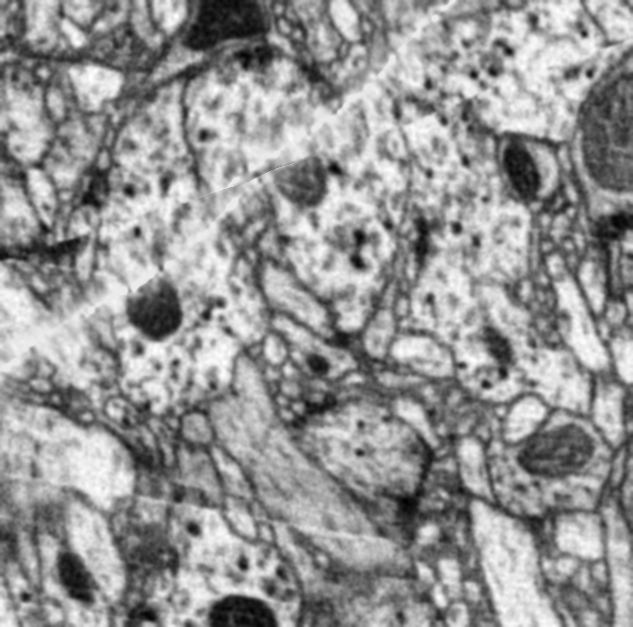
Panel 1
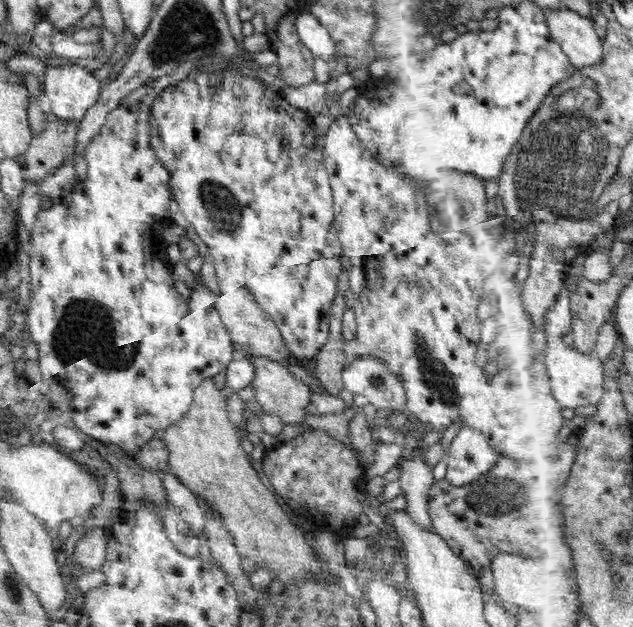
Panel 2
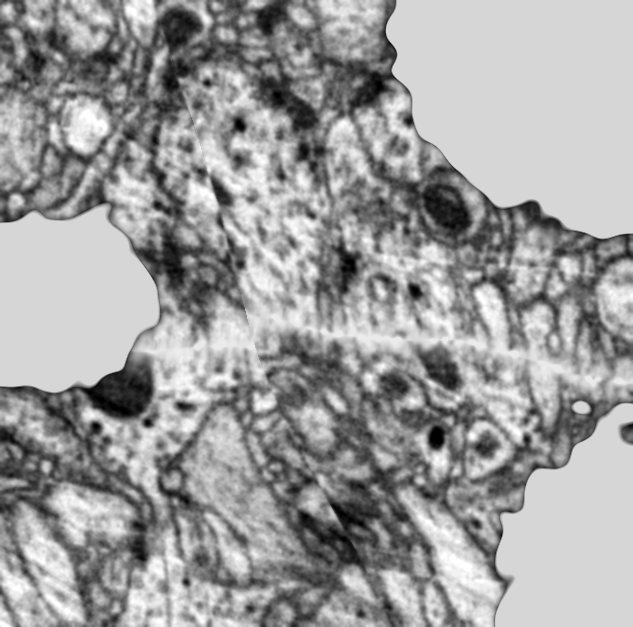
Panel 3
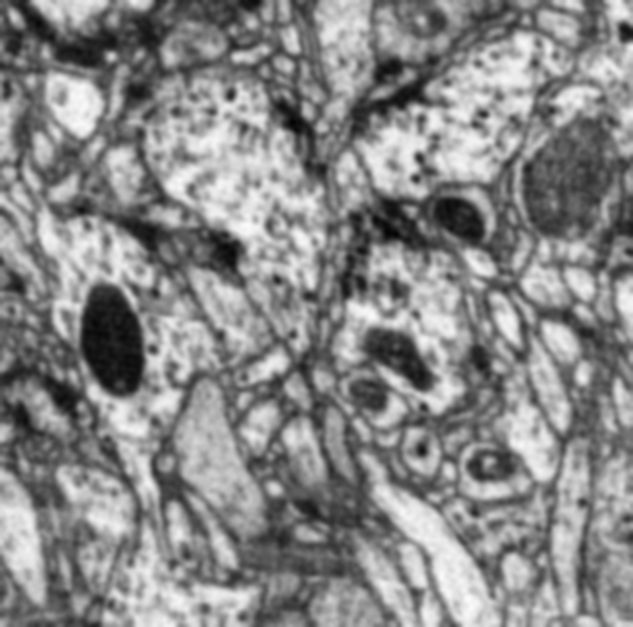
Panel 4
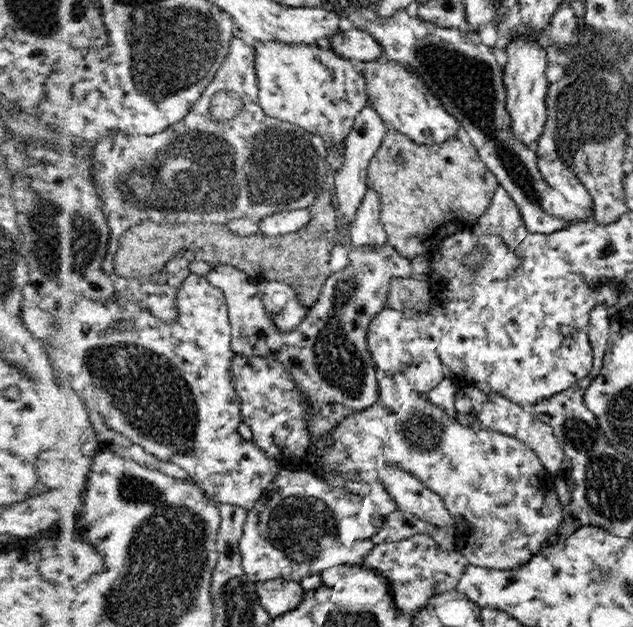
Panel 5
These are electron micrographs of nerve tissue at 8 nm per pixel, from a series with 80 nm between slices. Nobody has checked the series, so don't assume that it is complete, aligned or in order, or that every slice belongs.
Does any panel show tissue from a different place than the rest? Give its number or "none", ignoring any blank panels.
5

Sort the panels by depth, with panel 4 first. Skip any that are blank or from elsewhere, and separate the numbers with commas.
4, 3, 2, 1

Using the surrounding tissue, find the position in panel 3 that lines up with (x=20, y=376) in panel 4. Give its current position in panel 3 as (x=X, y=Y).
(x=16, y=401)

